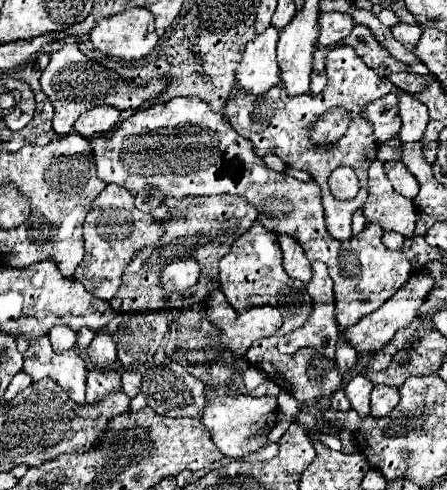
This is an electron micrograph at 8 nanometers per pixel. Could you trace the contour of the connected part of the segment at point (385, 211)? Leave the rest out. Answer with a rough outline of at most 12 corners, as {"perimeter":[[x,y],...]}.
{"perimeter":[[382,162],[368,170],[366,220],[414,236],[412,200],[392,190]]}

